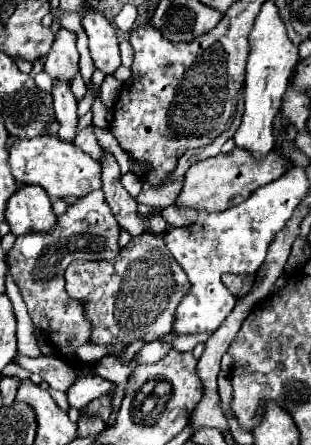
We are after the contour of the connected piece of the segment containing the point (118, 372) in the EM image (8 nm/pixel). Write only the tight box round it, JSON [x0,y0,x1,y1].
[95,355,137,426]

